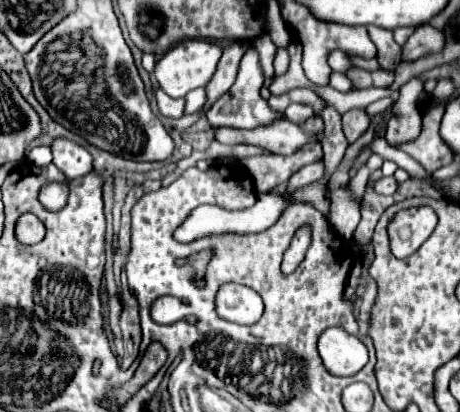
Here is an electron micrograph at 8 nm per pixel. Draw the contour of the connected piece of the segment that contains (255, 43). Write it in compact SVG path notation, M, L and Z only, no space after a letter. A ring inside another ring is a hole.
M265 32L251 41L252 46L258 51L260 64L265 78L274 76L274 58L277 51L276 45L272 42L269 34Z

